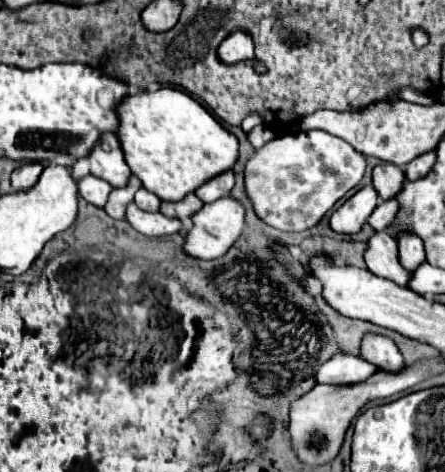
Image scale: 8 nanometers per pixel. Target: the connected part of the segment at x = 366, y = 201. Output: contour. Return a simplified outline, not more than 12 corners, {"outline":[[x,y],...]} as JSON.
{"outline":[[373,186],[361,188],[329,220],[337,234],[361,232],[377,208]]}

